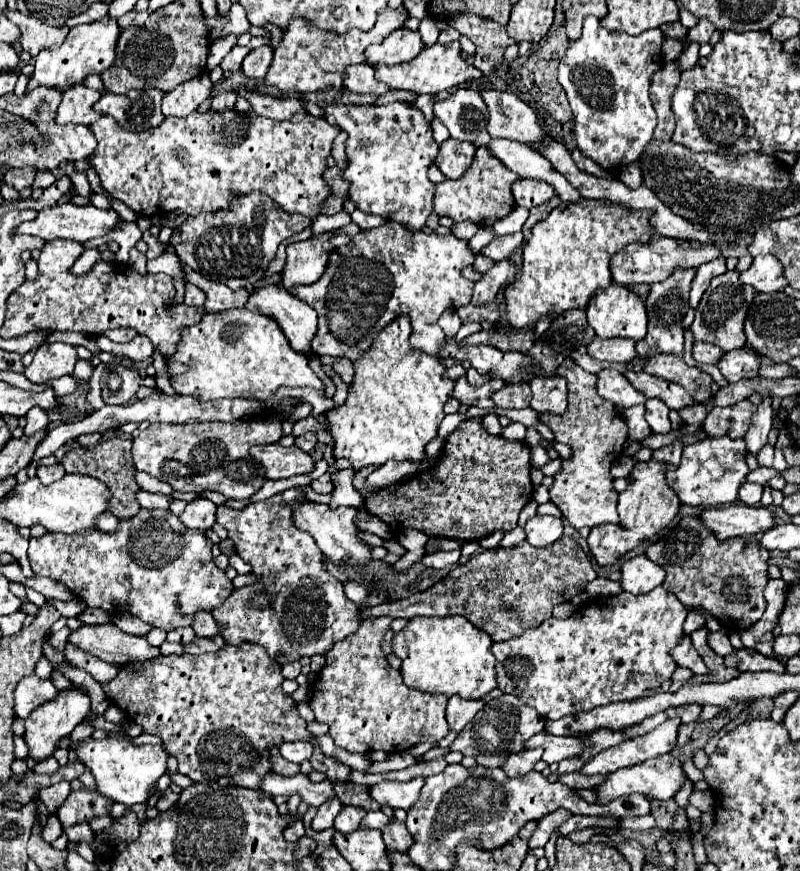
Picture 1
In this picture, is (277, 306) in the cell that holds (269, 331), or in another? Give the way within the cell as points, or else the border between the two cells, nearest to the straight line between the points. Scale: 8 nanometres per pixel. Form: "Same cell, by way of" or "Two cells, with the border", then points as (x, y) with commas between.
Two cells, with the border (245, 308), (248, 311), (259, 313), (261, 316), (274, 320), (280, 326), (281, 332), (284, 332), (284, 335), (288, 338), (291, 348), (301, 356)

